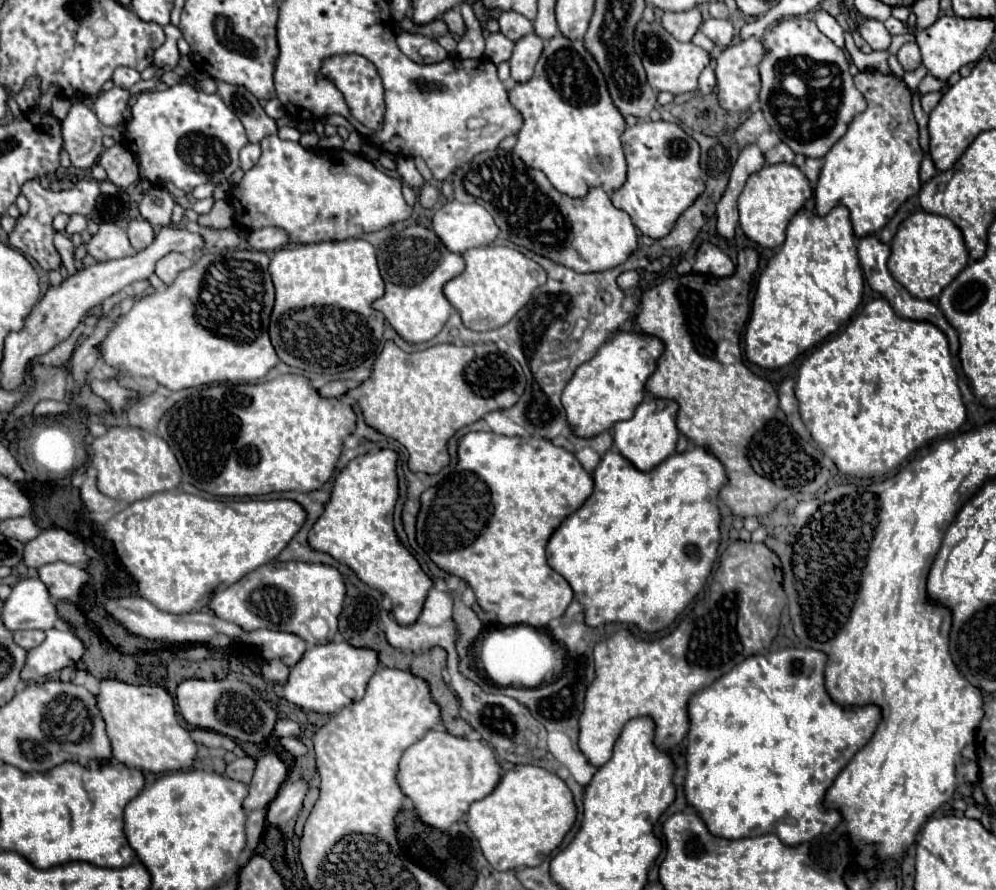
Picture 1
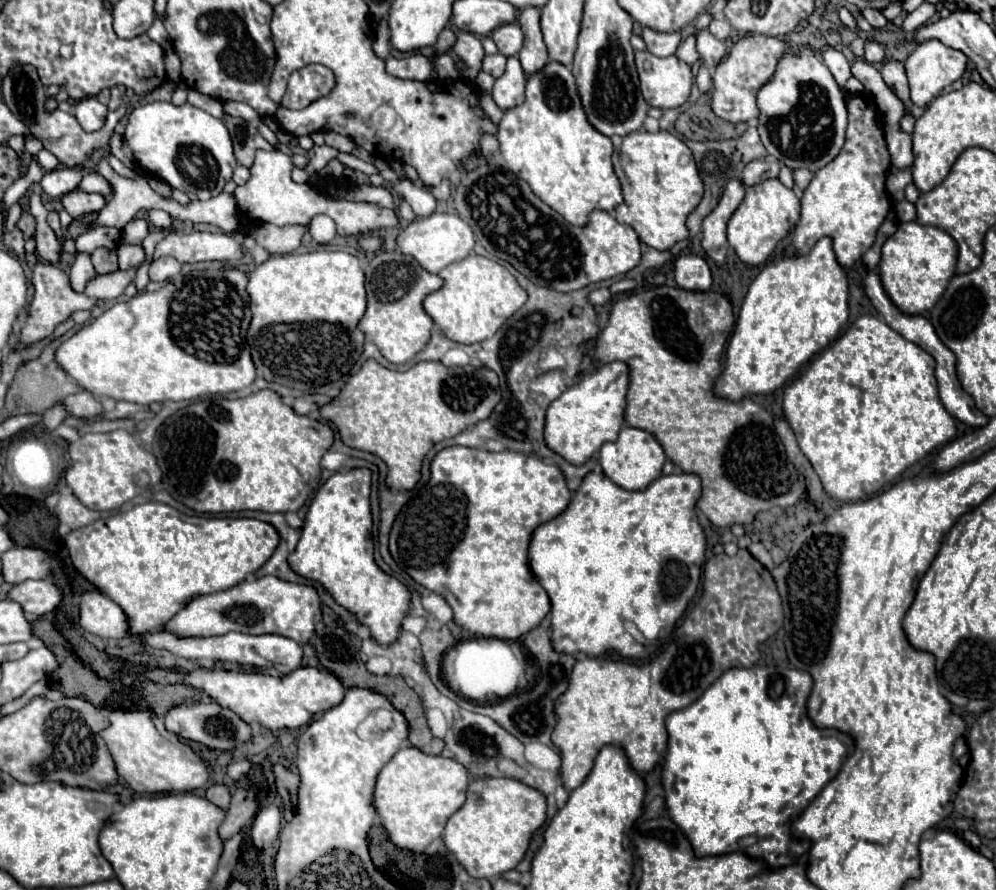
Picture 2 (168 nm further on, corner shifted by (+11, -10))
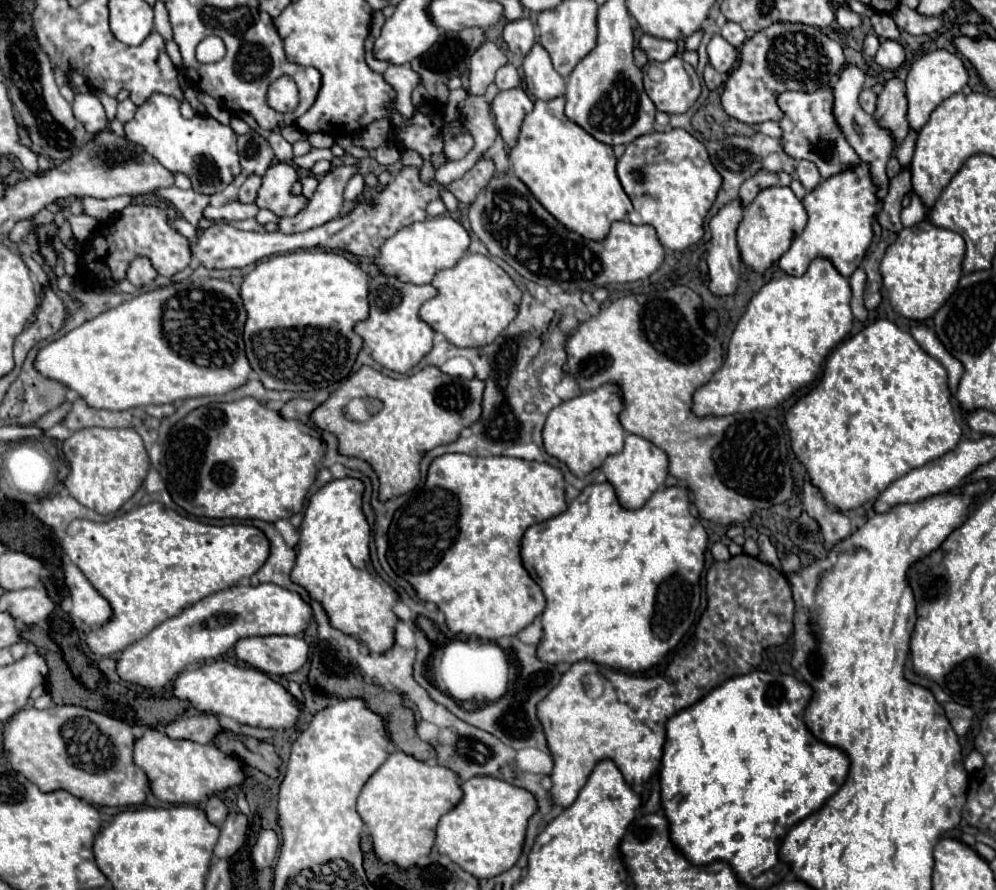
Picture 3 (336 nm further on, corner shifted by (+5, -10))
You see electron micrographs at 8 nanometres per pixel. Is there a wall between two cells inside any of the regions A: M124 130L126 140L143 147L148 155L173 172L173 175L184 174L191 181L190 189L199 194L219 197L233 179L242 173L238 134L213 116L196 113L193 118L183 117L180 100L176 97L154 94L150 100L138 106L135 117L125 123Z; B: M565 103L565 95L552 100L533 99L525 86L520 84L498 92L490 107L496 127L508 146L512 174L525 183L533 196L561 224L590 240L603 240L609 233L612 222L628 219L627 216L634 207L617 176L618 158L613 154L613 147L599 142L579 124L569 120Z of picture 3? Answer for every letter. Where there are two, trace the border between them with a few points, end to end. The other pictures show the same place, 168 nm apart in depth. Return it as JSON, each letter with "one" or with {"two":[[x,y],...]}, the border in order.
{"A":"one","B":{"two":[[533,99],[533,107],[520,123],[517,137],[510,149]]}}

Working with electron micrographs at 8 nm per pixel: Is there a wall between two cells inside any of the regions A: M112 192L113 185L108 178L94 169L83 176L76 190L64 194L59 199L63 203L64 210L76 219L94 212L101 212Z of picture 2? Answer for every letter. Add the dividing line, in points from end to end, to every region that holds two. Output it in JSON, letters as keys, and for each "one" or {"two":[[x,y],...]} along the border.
{"A":{"two":[[77,189],[101,193],[106,198]]}}

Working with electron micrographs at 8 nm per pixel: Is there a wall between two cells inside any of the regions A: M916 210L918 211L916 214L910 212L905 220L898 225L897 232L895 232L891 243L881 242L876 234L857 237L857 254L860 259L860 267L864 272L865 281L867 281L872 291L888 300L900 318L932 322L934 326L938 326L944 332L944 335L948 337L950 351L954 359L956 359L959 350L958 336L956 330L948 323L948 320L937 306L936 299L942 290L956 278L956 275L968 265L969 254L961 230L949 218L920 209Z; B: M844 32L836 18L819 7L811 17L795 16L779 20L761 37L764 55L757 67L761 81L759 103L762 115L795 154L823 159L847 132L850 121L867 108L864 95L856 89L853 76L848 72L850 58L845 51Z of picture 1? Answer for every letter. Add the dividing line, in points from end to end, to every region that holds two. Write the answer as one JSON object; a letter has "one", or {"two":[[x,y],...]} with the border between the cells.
{"A":{"two":[[889,243],[890,253],[886,260],[886,267],[889,272],[914,297],[935,300]]},"B":{"two":[[811,16],[815,25],[844,49]]}}

